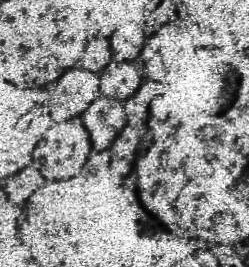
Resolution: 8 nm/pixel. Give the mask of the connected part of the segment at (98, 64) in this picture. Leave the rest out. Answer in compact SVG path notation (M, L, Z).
M88 37L84 55L80 55L80 63L84 69L98 73L108 61L112 59L112 51L108 47L108 39L100 39L100 37Z

